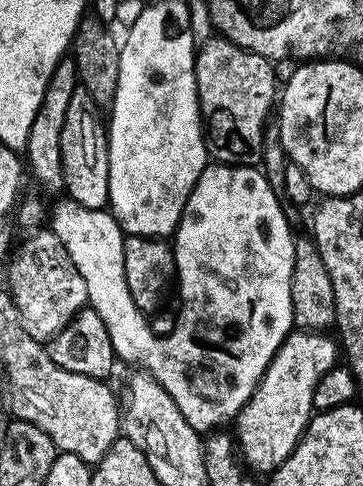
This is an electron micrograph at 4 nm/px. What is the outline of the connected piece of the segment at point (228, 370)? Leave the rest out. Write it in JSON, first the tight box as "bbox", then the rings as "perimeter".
{"bbox":[49,164,296,432],"perimeter":[[[226,164],[206,166],[185,211],[185,230],[187,226],[189,233],[199,234],[199,279],[187,286],[187,319],[176,321],[173,332],[163,338],[155,335],[148,315],[139,310],[130,295],[125,276],[125,235],[110,209],[87,210],[70,196],[63,196],[52,210],[50,207],[49,229],[65,244],[69,260],[81,272],[90,309],[105,320],[116,359],[123,361],[124,358],[142,373],[155,378],[173,396],[173,404],[181,408],[181,416],[197,431],[211,432],[226,427],[234,419],[249,396],[253,396],[277,348],[292,333],[295,317],[291,307],[291,277],[296,235],[291,234],[293,226],[283,215],[283,207],[262,169]]]}

